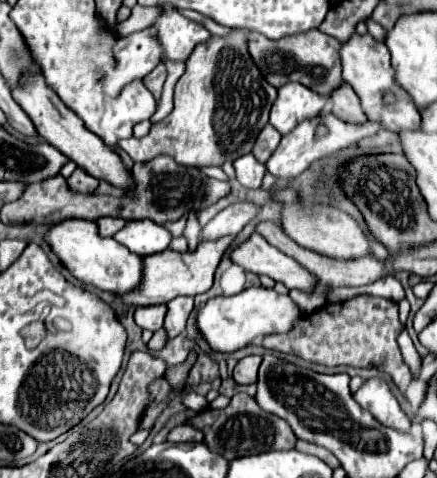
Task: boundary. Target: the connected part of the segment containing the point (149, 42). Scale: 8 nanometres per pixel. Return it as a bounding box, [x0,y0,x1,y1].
[103,27,163,95]

